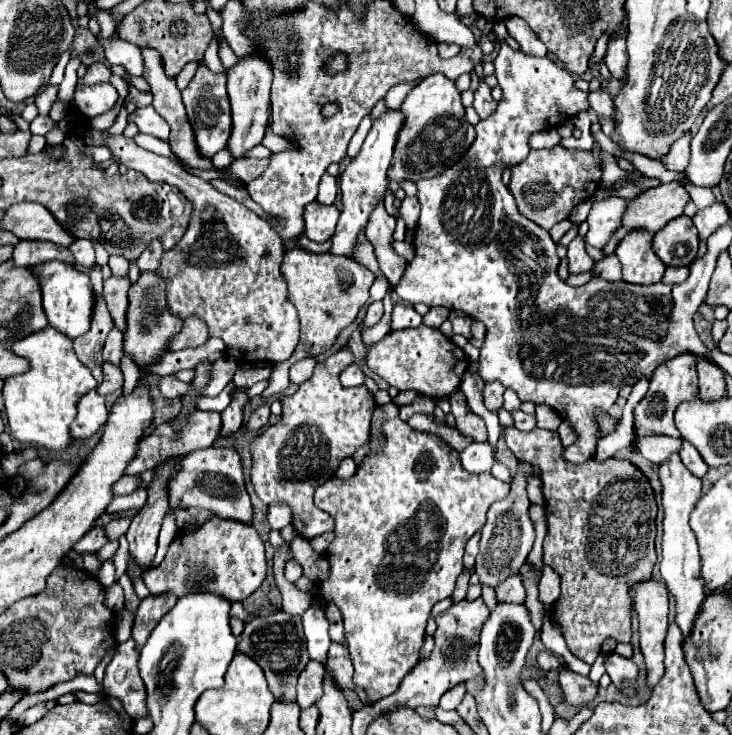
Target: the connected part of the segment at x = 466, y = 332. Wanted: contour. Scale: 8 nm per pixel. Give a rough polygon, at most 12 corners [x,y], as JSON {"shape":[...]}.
{"shape":[[452,310],[448,320],[455,334],[471,337],[473,319],[460,310]]}

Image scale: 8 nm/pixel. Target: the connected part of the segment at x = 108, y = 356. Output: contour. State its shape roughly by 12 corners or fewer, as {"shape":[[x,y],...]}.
{"shape":[[114,328],[104,344],[104,362],[120,366],[122,332]]}

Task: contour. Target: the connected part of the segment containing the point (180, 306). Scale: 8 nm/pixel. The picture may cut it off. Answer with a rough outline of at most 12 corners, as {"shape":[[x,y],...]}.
{"shape":[[132,138],[120,164],[194,204],[156,270],[168,308],[238,362],[286,362],[300,324],[268,222]]}

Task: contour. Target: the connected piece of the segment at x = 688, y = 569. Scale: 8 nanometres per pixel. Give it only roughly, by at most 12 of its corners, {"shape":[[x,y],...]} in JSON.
{"shape":[[678,454],[660,464],[660,576],[684,638],[704,600],[688,524],[702,480]]}

